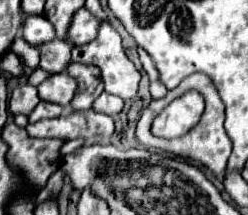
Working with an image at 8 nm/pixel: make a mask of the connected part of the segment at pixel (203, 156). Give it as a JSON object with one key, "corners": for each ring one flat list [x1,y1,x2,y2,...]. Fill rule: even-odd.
{"corners":[[195,73,195,75,189,75,187,79,183,79,183,83,179,83,179,87,171,89,163,99,157,99,157,101,151,101,149,107,143,111,141,119,137,121,137,139,151,151,157,151,157,153,165,153,165,155,171,155,171,157,181,157,181,159,189,159,189,161,195,161,195,163,201,163,203,167,207,167,215,177,221,177,223,171,225,171,225,165,227,165,227,159,231,155,231,139,227,137,225,133,225,127,223,127,223,101,219,97,219,93,215,91,211,79,207,75,201,75,201,73],[183,91,199,91,205,99,205,111,199,119,199,123,187,133,187,135,181,135,179,139,159,139,155,135,151,135,151,123,155,119,155,115,159,115,159,111,163,111,163,107,167,103,171,103,173,99,177,99,179,95,183,95]]}

